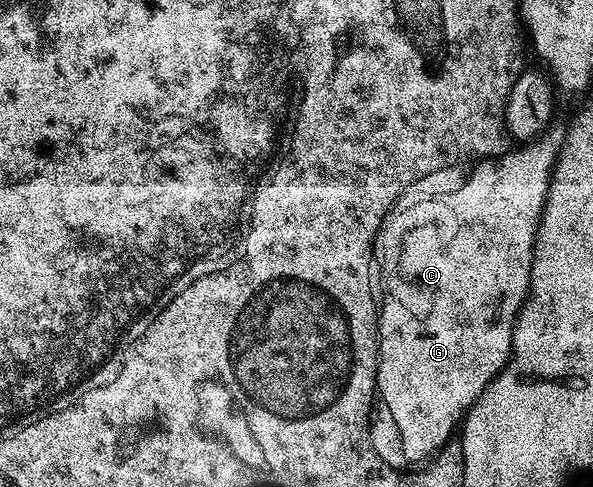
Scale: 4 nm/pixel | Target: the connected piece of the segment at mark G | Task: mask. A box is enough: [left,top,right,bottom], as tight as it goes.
[373,123,565,462]

